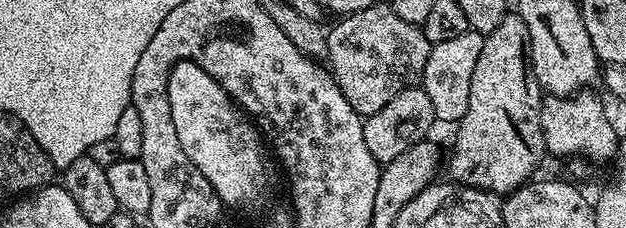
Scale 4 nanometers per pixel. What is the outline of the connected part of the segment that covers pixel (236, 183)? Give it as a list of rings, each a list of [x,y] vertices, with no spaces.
[[[178,62],[173,66],[168,77],[168,95],[170,116],[174,116],[174,132],[178,132],[182,152],[210,180],[221,202],[229,207],[250,205],[264,186],[265,143],[261,131],[224,91],[222,84],[193,62]]]

